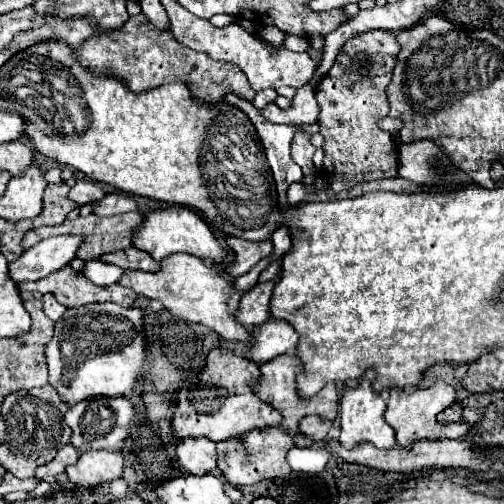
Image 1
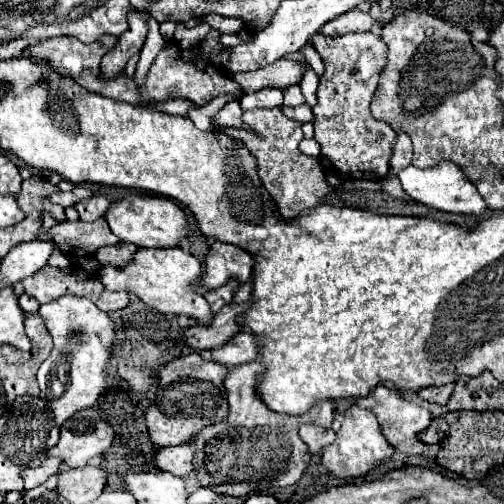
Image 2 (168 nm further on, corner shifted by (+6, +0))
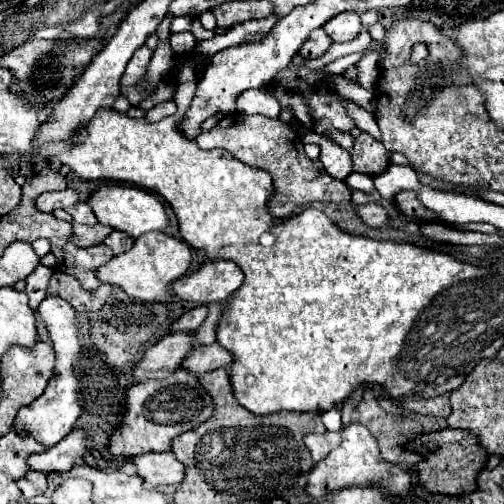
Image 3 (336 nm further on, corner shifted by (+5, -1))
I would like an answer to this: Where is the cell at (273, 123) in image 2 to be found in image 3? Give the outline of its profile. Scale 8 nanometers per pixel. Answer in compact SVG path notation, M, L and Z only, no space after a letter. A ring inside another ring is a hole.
M231 112L223 120L219 120L215 128L201 132L195 140L205 150L225 148L237 160L249 166L267 170L275 186L275 194L269 202L269 208L271 208L271 214L277 218L295 216L301 212L301 208L309 206L311 202L331 200L335 204L347 204L351 200L351 192L345 186L345 182L323 172L323 164L319 160L307 158L303 152L303 142L299 134L281 118L245 116L239 112Z

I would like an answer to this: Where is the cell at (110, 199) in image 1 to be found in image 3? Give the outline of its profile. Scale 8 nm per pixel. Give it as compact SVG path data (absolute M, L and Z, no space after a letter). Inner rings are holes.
M79 202L77 206L69 208L69 214L73 216L75 222L81 222L81 224L97 224L97 218L95 218L95 214L89 208L87 202Z

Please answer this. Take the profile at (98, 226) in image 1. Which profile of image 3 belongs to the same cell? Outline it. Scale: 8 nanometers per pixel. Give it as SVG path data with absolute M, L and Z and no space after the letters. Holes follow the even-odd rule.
M73 224L73 236L71 242L79 248L89 248L89 246L97 246L103 244L103 240L113 232L111 226L103 226L103 224L95 224L95 226L85 226L85 224Z

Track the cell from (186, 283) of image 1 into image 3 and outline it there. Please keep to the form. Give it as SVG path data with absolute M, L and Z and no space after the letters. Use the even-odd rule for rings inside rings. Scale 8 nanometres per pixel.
M149 232L147 236L141 236L141 240L135 240L135 246L131 252L125 252L121 256L113 256L107 264L103 264L97 270L97 278L103 284L115 284L121 286L131 298L137 298L141 302L173 302L173 294L169 292L171 284L185 276L191 266L191 248L163 232Z

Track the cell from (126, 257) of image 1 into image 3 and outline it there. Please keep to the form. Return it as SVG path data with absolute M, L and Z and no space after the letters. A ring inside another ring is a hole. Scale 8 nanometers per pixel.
M113 230L113 232L105 238L105 244L113 250L115 256L131 250L131 248L133 248L133 242L135 242L135 240L133 240L131 236L125 236L125 234L119 232L119 230Z

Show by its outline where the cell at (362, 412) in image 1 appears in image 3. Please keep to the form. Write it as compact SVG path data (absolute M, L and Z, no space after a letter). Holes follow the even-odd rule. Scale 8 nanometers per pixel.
M351 422L345 426L345 430L341 432L343 442L339 448L335 448L333 452L329 452L329 456L325 460L321 460L319 464L315 464L309 472L309 480L307 480L307 492L313 498L321 498L327 492L335 492L341 488L351 488L351 486L379 486L385 494L389 496L401 496L405 498L409 494L409 474L403 470L403 466L387 462L381 456L377 438L359 422Z

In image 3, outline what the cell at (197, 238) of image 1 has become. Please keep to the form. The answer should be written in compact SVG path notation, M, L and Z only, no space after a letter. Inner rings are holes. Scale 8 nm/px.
M101 186L91 198L89 204L101 224L107 224L115 230L121 230L129 234L131 238L139 238L147 232L165 232L169 226L169 218L165 214L163 204L157 200L157 196L145 192L143 188L131 188L131 186Z

